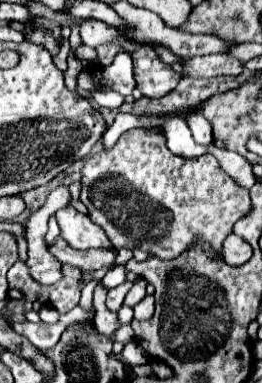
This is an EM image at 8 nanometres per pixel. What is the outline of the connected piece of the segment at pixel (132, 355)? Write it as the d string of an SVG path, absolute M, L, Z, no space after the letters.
M136 340L128 342L120 354L112 354L112 356L114 356L116 360L124 360L124 362L128 362L128 364L132 364L132 366L136 366L136 364L146 364L146 362L150 360L150 358L146 358L146 352L142 350L142 346L140 346Z

